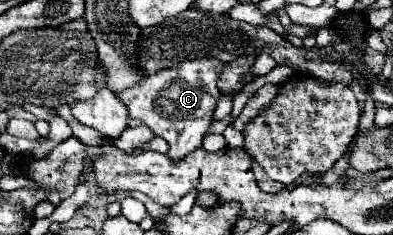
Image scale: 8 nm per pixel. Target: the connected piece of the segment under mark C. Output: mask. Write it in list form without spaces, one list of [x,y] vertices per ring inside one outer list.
[[[208,57],[182,61],[174,67],[156,71],[152,77],[142,79],[138,87],[130,87],[130,91],[122,91],[122,95],[116,97],[126,105],[130,117],[140,119],[158,137],[168,141],[168,155],[176,161],[182,159],[186,153],[198,149],[208,127],[212,125],[216,103],[222,97],[222,93],[218,91],[222,67],[226,67],[226,63]]]

